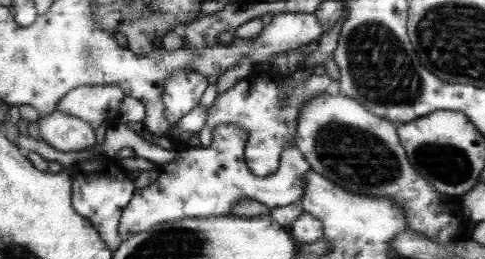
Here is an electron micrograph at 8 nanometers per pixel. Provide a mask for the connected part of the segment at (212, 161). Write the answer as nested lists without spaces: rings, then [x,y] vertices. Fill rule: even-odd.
[[[220,124],[212,132],[212,140],[207,147],[186,147],[178,151],[177,157],[168,163],[157,166],[158,180],[143,188],[136,188],[128,204],[122,209],[117,231],[122,241],[134,234],[148,230],[158,223],[176,221],[183,218],[206,218],[206,216],[228,216],[232,208],[242,199],[253,200],[270,210],[298,203],[305,188],[305,174],[310,170],[307,159],[292,143],[288,143],[280,154],[280,162],[273,174],[265,177],[255,175],[245,164],[246,132],[236,124]]]

